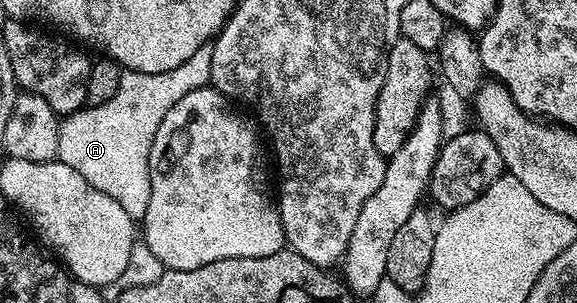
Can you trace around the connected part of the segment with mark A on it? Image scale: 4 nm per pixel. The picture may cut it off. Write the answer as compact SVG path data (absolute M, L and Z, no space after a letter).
M209 45L199 48L171 71L145 74L126 70L120 76L120 88L116 88L112 100L99 106L86 106L61 119L57 161L68 164L68 168L76 168L92 188L104 192L104 196L112 196L130 218L145 218L150 195L150 149L156 128L160 128L160 120L168 116L168 108L172 108L176 100L188 96L188 92L196 92L196 88L210 85L211 72Z

